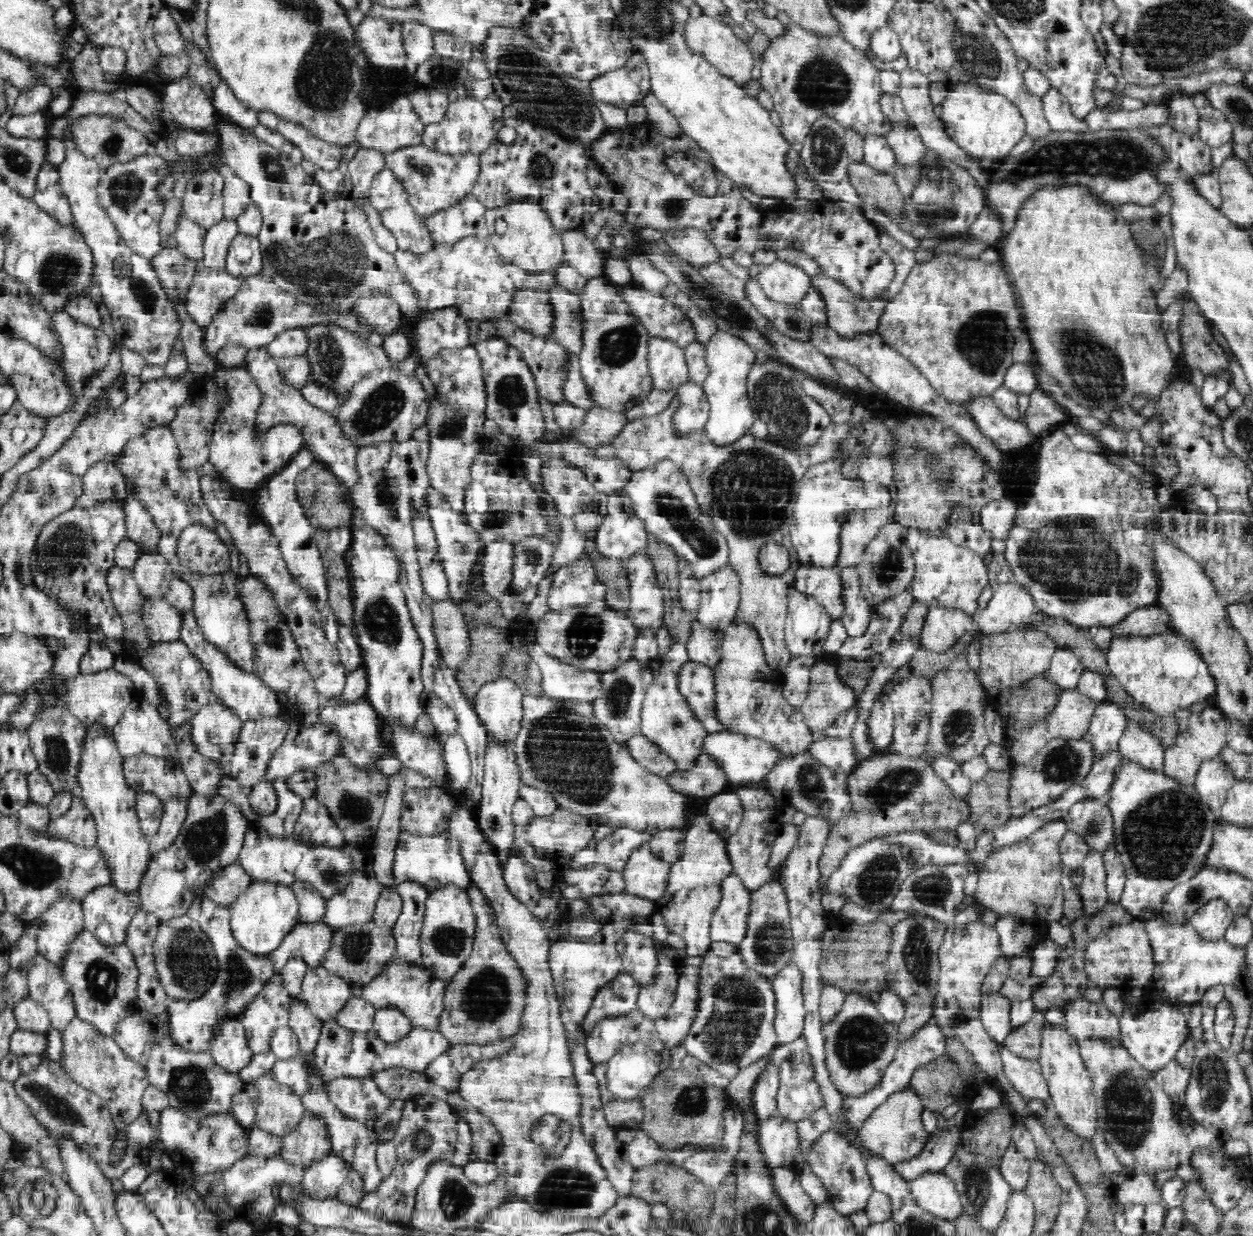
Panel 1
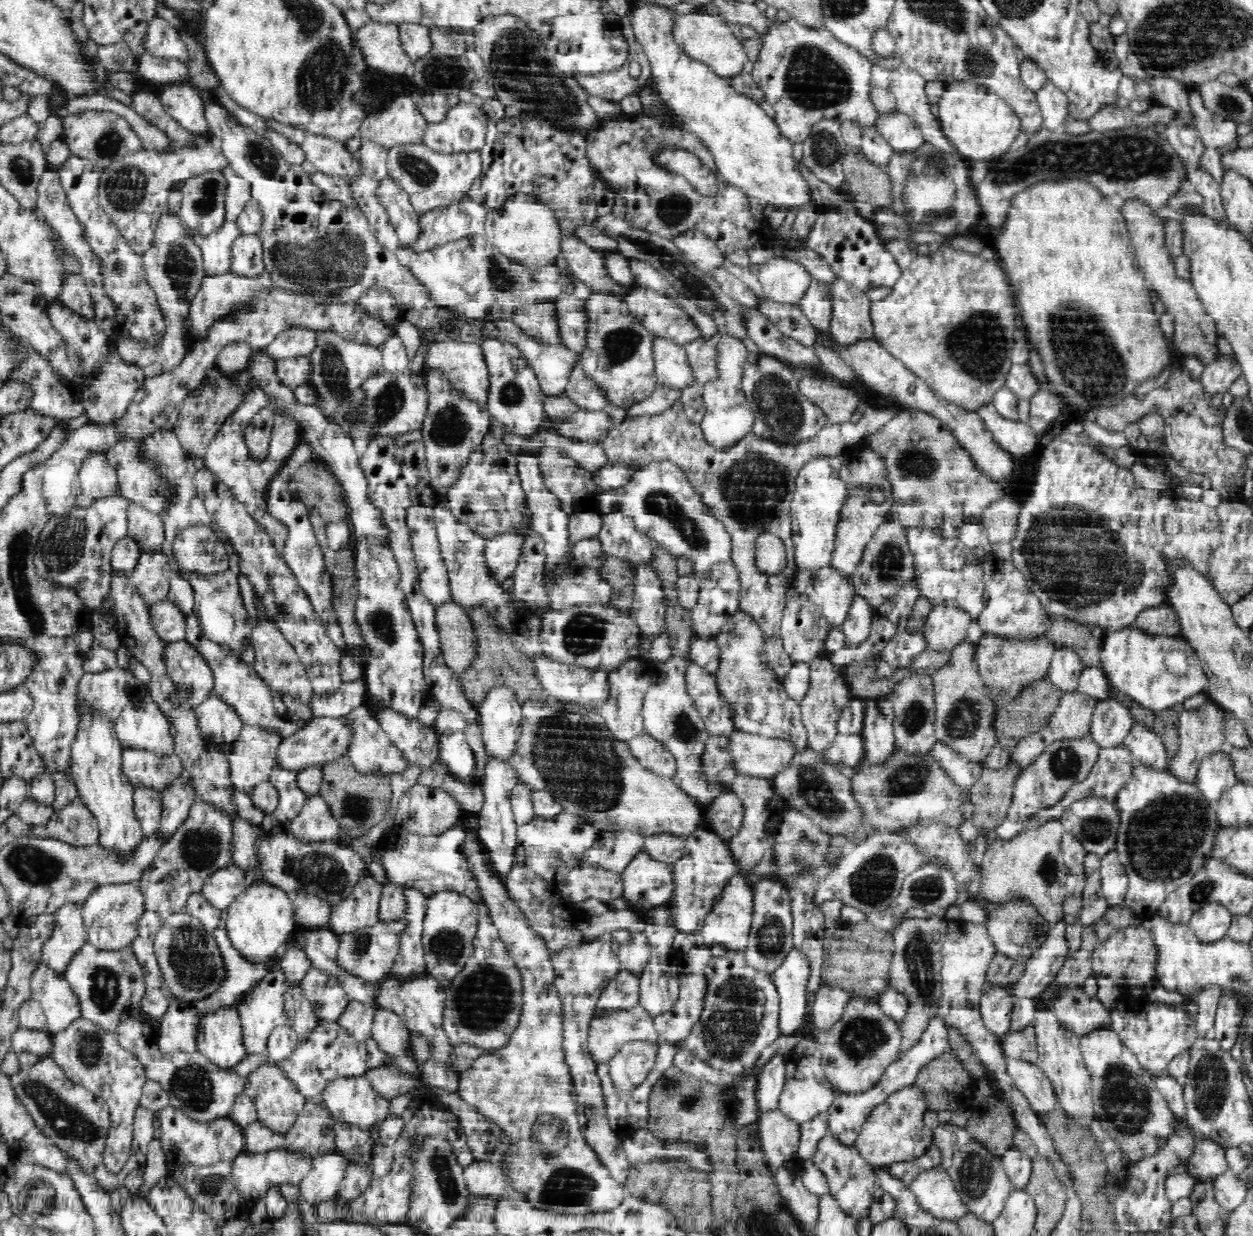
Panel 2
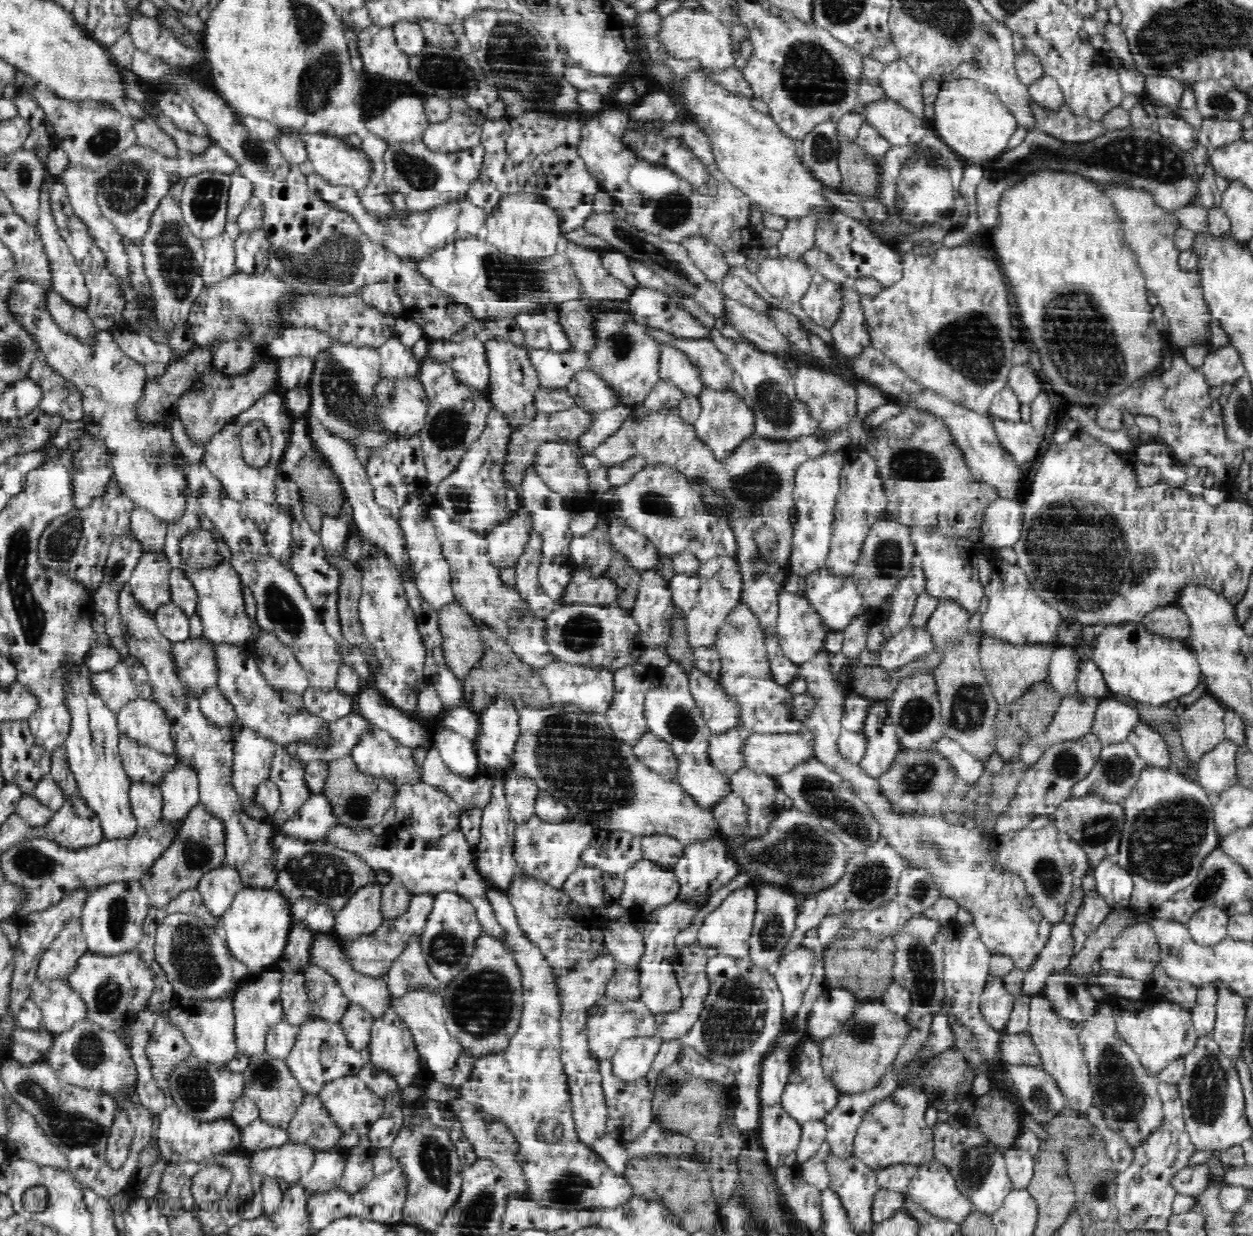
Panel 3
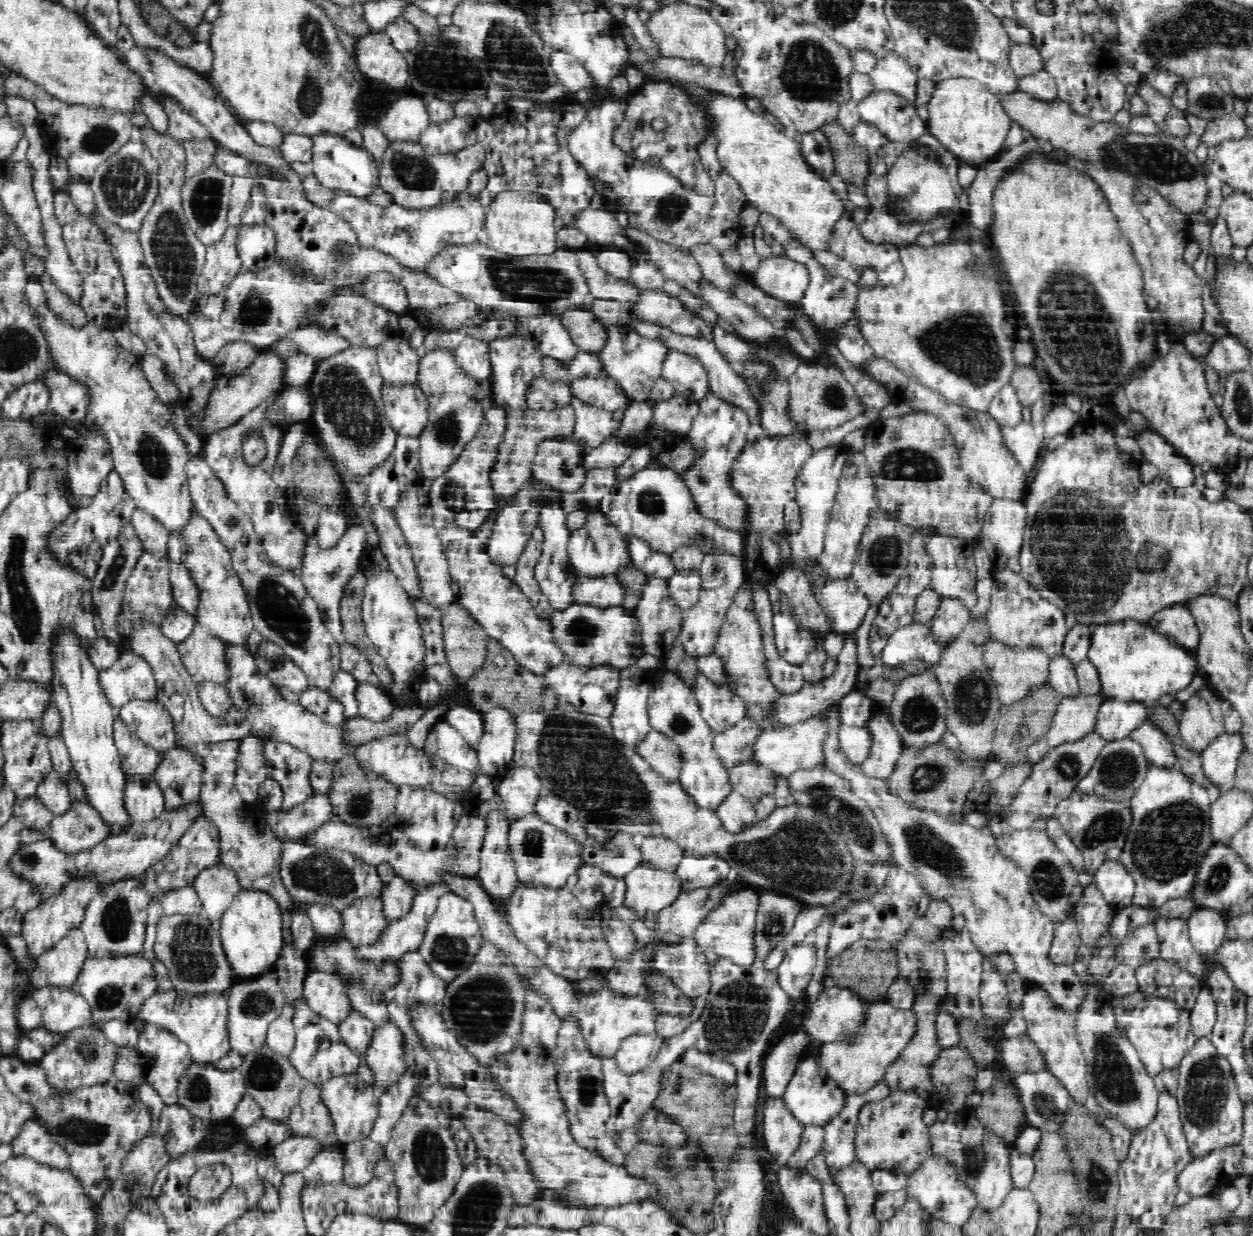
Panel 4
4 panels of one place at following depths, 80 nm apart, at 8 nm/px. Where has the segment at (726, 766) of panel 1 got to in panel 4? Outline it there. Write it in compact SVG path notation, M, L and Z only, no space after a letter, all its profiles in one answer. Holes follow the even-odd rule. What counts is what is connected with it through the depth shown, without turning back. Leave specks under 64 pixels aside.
M815 715L810 720L798 722L798 725L762 731L762 734L752 744L751 762L754 765L765 767L778 778L790 776L796 770L810 770L824 765L822 755L822 742L826 738L826 727L819 722L819 716Z

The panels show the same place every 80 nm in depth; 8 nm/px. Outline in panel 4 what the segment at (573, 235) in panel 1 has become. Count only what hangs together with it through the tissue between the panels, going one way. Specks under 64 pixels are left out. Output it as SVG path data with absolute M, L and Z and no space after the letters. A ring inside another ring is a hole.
M569 249L578 259L580 275L586 281L590 295L594 299L616 300L625 305L627 311L638 300L640 290L630 282L619 280L608 275L597 262L596 250Z

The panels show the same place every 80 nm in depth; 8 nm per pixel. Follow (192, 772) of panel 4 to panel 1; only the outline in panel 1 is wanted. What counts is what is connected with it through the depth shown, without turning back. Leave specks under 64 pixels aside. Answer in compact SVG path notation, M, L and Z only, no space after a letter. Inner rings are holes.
M171 801L164 805L164 815L158 832L148 838L150 852L157 857L162 850L168 850L182 828L188 804L184 801Z

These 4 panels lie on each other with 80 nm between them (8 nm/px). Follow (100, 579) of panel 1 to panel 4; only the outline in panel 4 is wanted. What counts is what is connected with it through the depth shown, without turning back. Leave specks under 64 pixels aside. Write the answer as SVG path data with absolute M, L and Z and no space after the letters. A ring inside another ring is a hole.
M112 470L105 482L102 482L100 492L94 496L87 507L74 509L70 515L52 527L50 534L46 536L45 552L47 552L47 556L51 560L71 568L71 572L93 581L98 574L104 546L117 538L124 528L130 525L136 508L135 500L126 494L122 480L115 470Z

